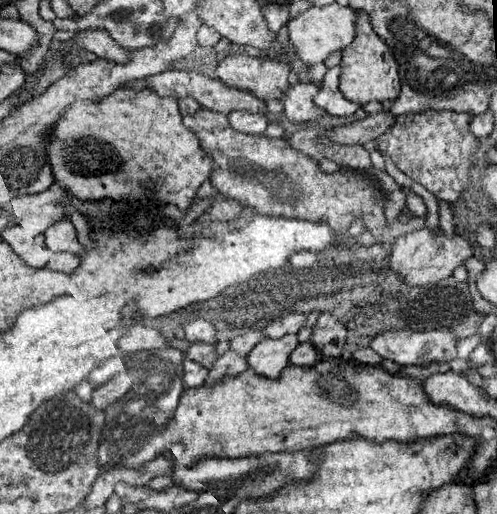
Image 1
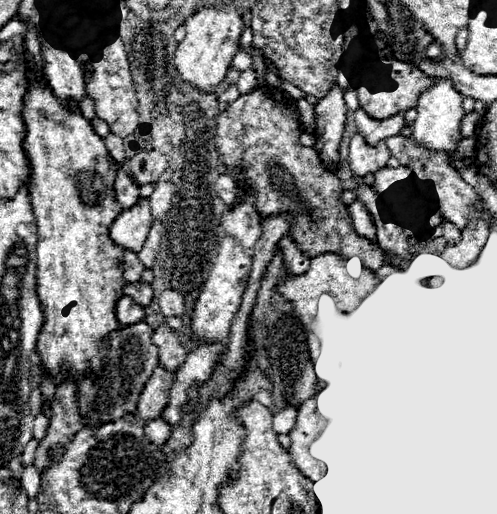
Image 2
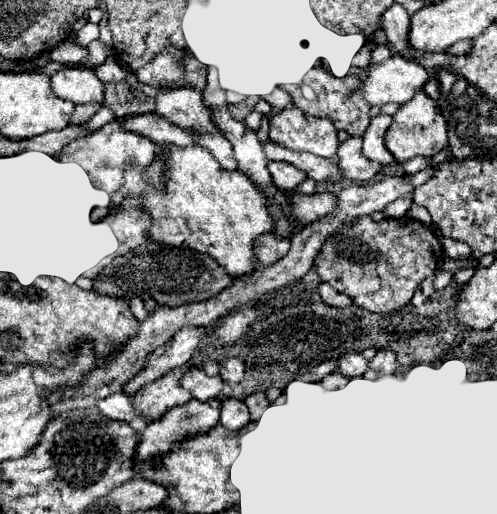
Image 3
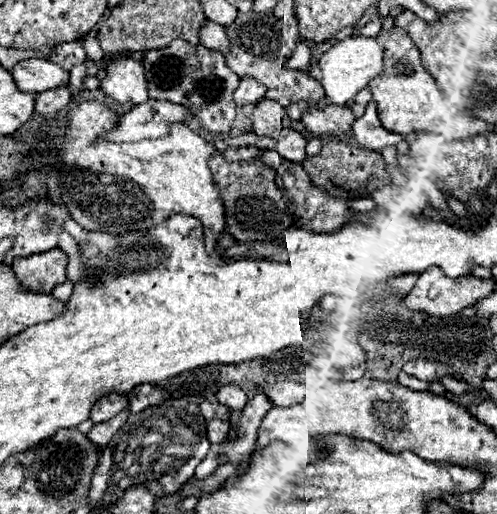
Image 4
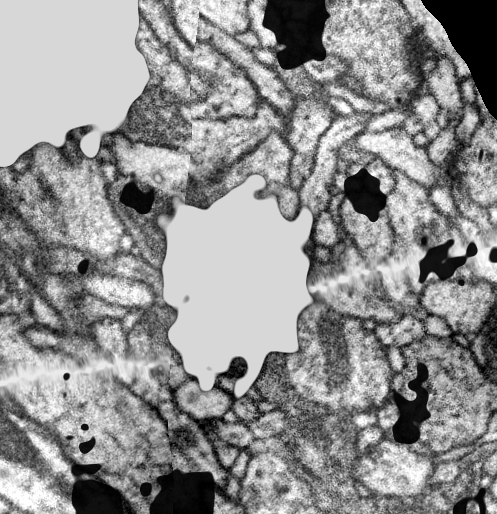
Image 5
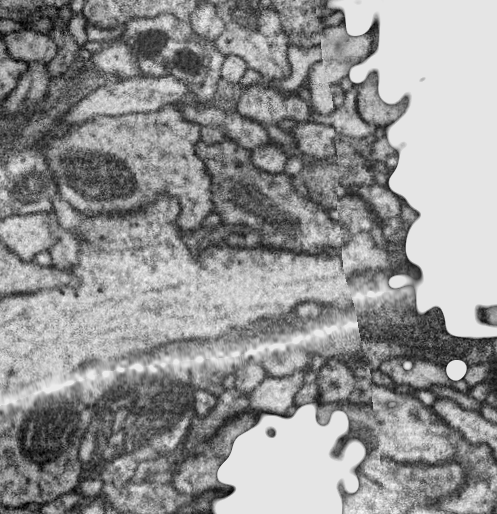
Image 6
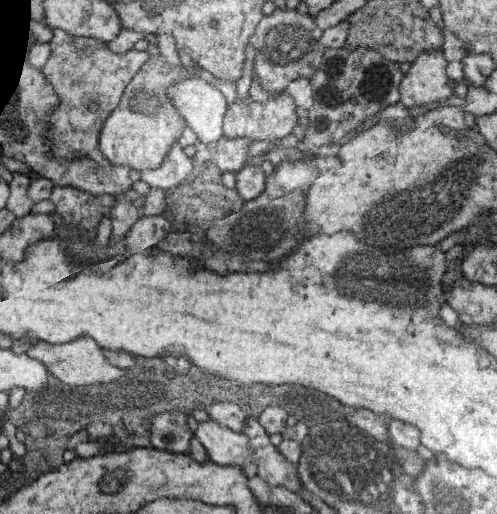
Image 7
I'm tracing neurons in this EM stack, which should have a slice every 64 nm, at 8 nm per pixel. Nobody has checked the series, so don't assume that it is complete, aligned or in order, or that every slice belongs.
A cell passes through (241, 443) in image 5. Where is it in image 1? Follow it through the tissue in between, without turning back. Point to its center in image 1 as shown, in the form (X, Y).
(305, 355)

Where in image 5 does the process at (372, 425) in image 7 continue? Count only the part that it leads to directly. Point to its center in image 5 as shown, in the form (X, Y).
(106, 334)

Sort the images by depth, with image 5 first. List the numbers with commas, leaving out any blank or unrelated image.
5, 3, 2, 1, 6, 4, 7

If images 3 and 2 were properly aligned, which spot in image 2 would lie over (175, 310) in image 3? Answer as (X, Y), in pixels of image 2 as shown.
(244, 353)

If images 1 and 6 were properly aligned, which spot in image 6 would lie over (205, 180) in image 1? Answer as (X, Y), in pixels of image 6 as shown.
(217, 214)

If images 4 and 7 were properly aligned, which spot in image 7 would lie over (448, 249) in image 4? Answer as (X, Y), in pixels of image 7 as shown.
(66, 313)

